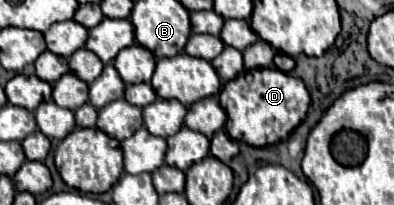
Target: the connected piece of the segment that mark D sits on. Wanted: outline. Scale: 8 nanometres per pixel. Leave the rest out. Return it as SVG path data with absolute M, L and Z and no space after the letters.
M276 68L244 70L232 82L226 82L220 92L220 106L228 120L226 130L232 138L244 140L250 146L270 146L290 136L290 132L304 120L310 104L310 94L300 78L284 74Z

